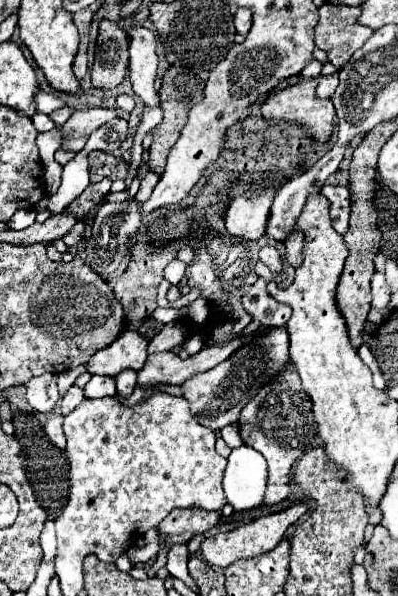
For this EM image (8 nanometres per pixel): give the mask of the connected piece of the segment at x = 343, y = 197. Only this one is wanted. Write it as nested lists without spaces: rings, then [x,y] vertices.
[[[326,184],[320,192],[330,200],[330,216],[332,216],[334,230],[338,234],[344,234],[348,228],[348,216],[350,216],[350,192],[348,192],[348,188]]]

